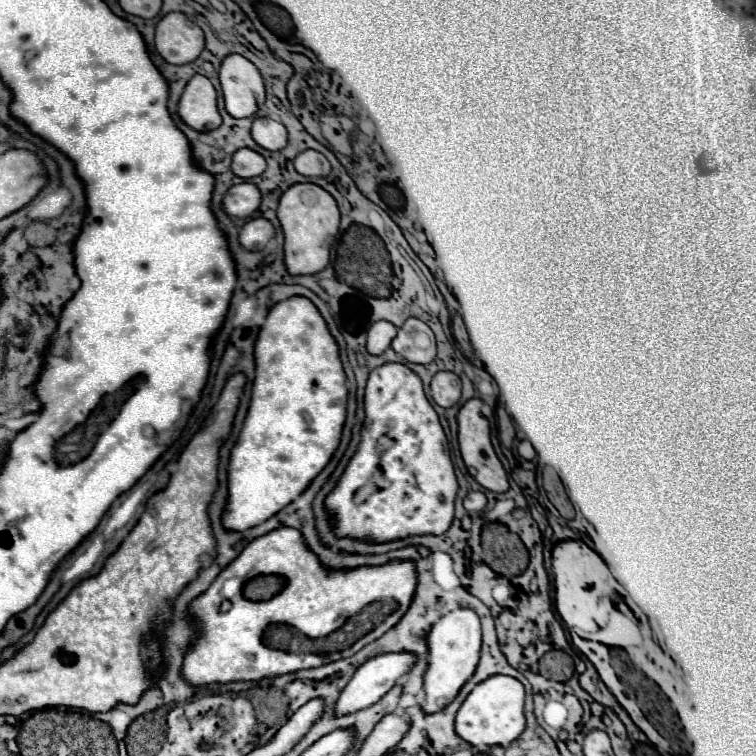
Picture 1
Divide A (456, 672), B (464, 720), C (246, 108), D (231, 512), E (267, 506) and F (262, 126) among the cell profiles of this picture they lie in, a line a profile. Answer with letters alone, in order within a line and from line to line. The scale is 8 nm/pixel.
A
B
C
D E
F

